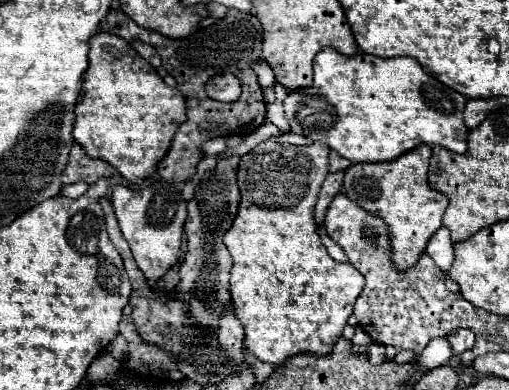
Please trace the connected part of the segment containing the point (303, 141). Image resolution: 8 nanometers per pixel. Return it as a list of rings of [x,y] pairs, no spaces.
[[[289,132],[287,134],[283,134],[278,138],[271,138],[271,140],[281,143],[288,143],[295,146],[307,146],[312,144],[312,140],[307,138],[307,136],[301,136],[299,134]]]

